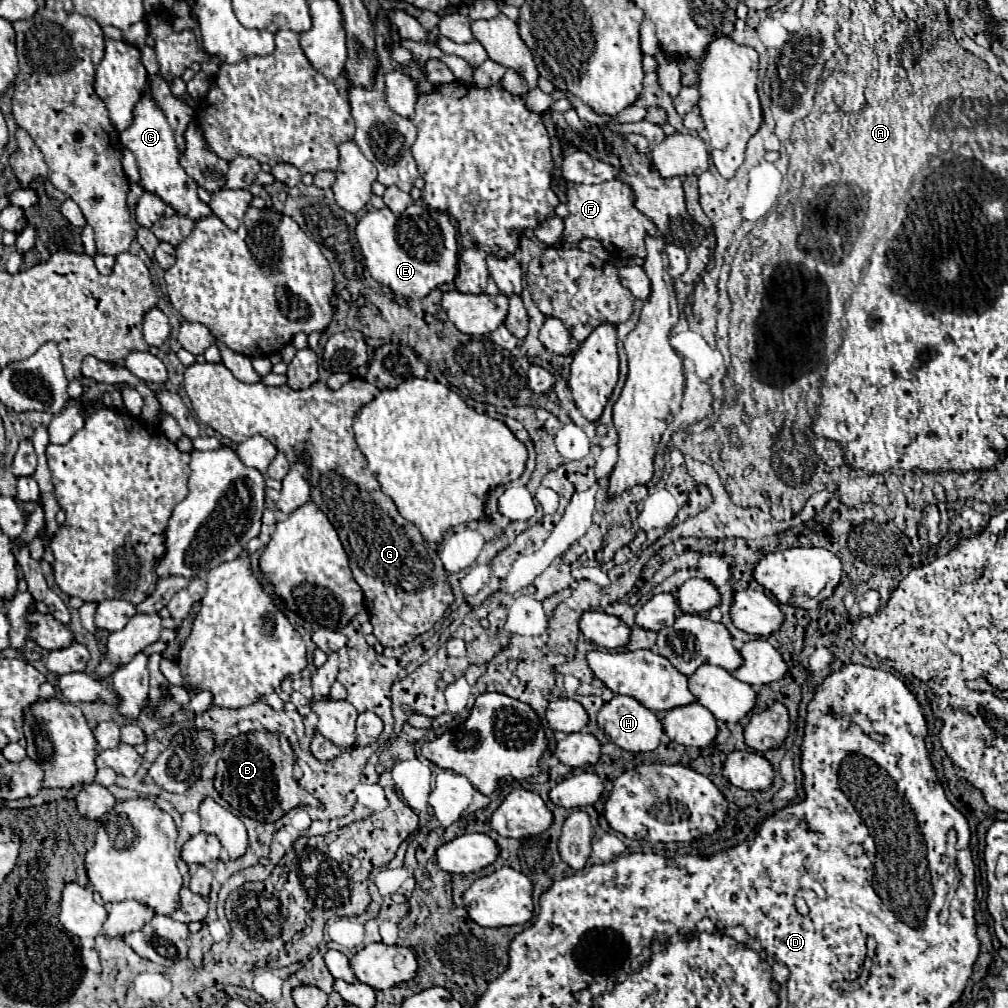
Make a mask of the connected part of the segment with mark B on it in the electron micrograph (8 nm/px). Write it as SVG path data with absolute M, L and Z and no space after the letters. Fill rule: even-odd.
M255 731L241 733L239 737L233 737L225 743L225 749L217 761L215 789L235 811L263 823L275 823L291 809L303 805L323 809L323 803L319 799L315 799L297 785L297 781L293 779L293 765L293 749L289 741L281 735Z

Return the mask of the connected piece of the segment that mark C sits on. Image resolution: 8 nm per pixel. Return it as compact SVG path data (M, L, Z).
M145 95L137 103L135 121L131 127L127 127L121 133L121 143L123 143L123 147L127 147L135 155L139 175L141 175L141 185L145 191L155 193L161 201L165 201L165 205L173 207L177 211L177 215L185 215L193 221L199 221L199 219L209 217L213 213L211 207L197 197L195 179L191 179L179 163L179 149L175 145L173 129L167 123L163 111L157 107L157 103L149 95Z

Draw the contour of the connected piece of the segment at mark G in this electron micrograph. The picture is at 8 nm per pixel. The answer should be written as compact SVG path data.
M193 363L185 369L185 391L193 403L193 411L199 421L213 427L219 435L227 437L233 443L243 443L253 435L263 435L269 439L279 451L285 453L289 463L305 461L311 473L311 501L327 513L331 525L335 527L339 539L345 541L349 553L349 567L353 571L353 579L359 583L365 595L365 607L371 615L373 635L385 647L401 647L413 641L417 635L429 631L453 603L453 591L447 581L447 571L435 551L429 545L419 529L405 521L393 499L389 499L377 479L369 473L363 453L359 451L353 435L353 419L355 413L369 401L375 399L377 387L369 385L361 377L353 377L349 383L341 385L337 391L329 389L321 381L315 381L307 389L291 389L287 385L269 387L263 383L241 383L231 375L231 371L223 363Z

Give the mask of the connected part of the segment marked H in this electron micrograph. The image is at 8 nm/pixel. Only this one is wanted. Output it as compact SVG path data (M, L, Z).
M617 695L615 699L611 699L609 703L605 703L599 711L599 727L607 733L607 737L619 745L625 751L633 751L633 753L645 753L645 751L653 751L659 747L661 735L663 735L663 727L661 721L657 717L657 713L649 711L645 705L641 705L637 699L627 697L627 695Z

